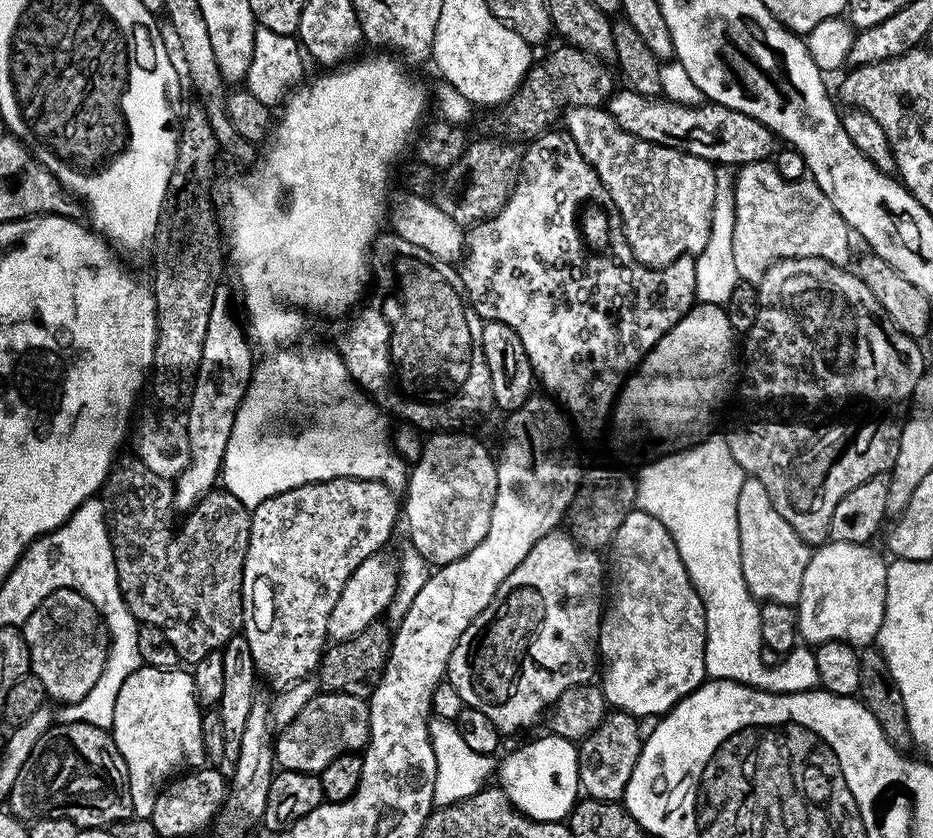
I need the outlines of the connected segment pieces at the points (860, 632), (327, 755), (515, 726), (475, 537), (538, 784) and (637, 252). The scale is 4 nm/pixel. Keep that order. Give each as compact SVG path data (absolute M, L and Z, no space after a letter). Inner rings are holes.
M833 540L831 542L825 542L813 551L810 562L806 566L806 574L802 574L802 590L800 591L800 601L795 604L796 610L796 626L798 629L798 636L805 645L815 646L818 644L825 644L826 642L834 642L835 640L841 640L847 644L853 646L868 646L875 641L877 634L880 633L880 627L882 626L882 618L884 617L884 611L886 610L886 570L888 564L886 560L883 560L878 553L872 549L872 546L868 544L851 544L850 542L838 542Z
M321 691L306 707L294 718L294 722L283 725L275 737L276 763L285 772L314 772L319 773L347 752L359 753L367 745L370 734L370 710L367 699L363 696L351 696L350 694L338 694L337 692Z
M568 530L551 532L546 534L546 538L534 542L534 550L530 550L530 554L526 554L526 558L522 558L518 570L514 570L514 574L510 574L510 578L506 578L506 582L502 582L502 586L498 586L490 606L486 606L486 610L482 610L482 614L478 614L478 618L474 618L474 622L470 622L470 626L466 626L462 638L458 638L458 642L450 654L446 680L447 683L454 686L454 690L458 690L458 698L462 698L465 708L482 710L482 714L486 714L486 718L490 718L490 722L494 722L494 726L502 734L520 732L523 728L538 723L539 720L541 723L545 713L555 705L556 700L563 692L570 690L570 686L589 683L595 677L592 676L595 672L597 675L600 621L604 619L606 611L606 564L605 561L604 564L600 561L600 556L599 551L585 548L583 544L579 544L575 536Z
M459 431L454 432L437 432L429 435L423 441L420 456L411 465L408 473L408 486L402 496L402 516L408 519L408 536L411 547L418 550L418 554L422 554L422 558L428 561L429 565L439 566L449 564L458 558L462 558L466 554L470 554L470 550L474 550L474 546L478 546L478 542L482 542L482 538L486 538L486 530L490 530L490 510L494 510L494 494L496 493L496 460L488 453L488 448L480 440L475 440L472 436L460 436Z
M545 734L521 748L516 748L498 764L499 787L503 788L512 807L532 820L563 821L576 806L581 795L578 778L577 745L561 736Z
M604 106L568 108L563 113L562 124L565 124L563 127L567 135L572 137L574 146L578 146L582 158L588 160L588 165L606 186L620 215L624 236L632 247L632 257L635 260L649 268L664 268L678 258L694 258L700 253L702 246L706 246L706 238L710 238L710 218L714 210L717 169L712 162L684 153L678 148L656 145L624 133Z

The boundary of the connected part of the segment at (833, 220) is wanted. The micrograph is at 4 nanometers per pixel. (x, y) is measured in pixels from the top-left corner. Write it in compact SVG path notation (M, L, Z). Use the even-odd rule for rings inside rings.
M767 160L743 165L735 173L732 186L732 241L734 242L734 266L738 269L741 281L759 285L766 270L775 261L813 256L831 264L847 265L848 247L853 237L848 223L834 210L834 202L822 194L816 181L811 178L787 180L778 174L775 163Z

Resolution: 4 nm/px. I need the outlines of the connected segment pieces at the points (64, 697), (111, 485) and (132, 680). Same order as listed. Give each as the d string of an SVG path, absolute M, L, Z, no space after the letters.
M59 588L30 614L22 626L24 641L28 647L31 675L42 678L49 697L60 700L61 705L76 704L102 674L110 653L110 637L104 625L104 617L80 592L72 588Z
M117 459L104 479L104 521L112 543L118 586L130 614L134 614L141 625L149 624L162 630L162 634L170 638L170 646L174 646L181 661L189 660L189 665L194 666L206 658L206 654L221 651L224 643L244 627L242 582L252 514L242 502L238 502L238 498L234 498L234 494L213 490L183 517L184 525L172 536L173 491L173 481L154 474L154 470L147 468L142 461Z
M142 666L118 690L114 722L110 729L118 754L128 767L132 816L152 819L154 802L161 788L177 774L205 763L202 742L202 705L196 699L191 671Z

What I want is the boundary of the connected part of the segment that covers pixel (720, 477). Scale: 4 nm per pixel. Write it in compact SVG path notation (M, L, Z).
M723 435L708 436L705 440L699 440L689 443L679 450L669 451L672 452L669 456L660 456L657 460L650 461L641 472L638 472L636 476L636 508L654 518L658 518L658 522L662 522L662 526L666 526L666 530L670 530L670 538L674 538L674 546L678 546L682 566L686 566L688 577L698 594L698 598L702 598L702 606L706 614L705 673L713 680L733 680L751 688L763 688L766 692L806 692L815 689L818 684L816 679L816 653L811 647L797 646L781 659L784 660L781 664L776 664L773 668L764 668L765 653L762 651L760 642L760 604L750 594L750 590L746 586L746 578L742 578L742 550L738 546L738 490L742 490L742 482L746 478L746 473L742 470L742 466L738 466L734 454L730 454L730 446Z

